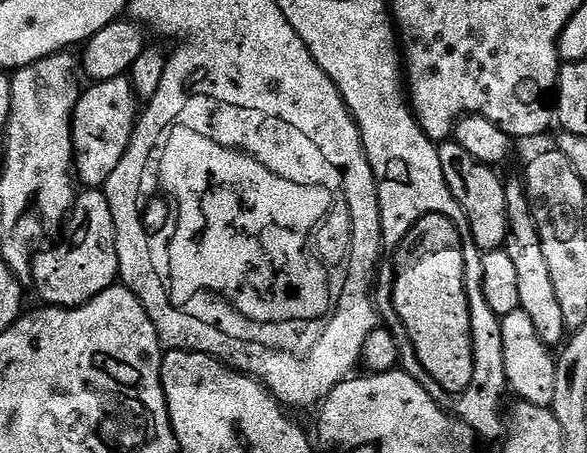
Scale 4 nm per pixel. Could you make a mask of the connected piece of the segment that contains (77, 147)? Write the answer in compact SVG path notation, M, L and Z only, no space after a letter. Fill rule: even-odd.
M129 76L96 81L89 87L91 89L87 93L85 90L79 96L78 105L74 109L74 167L77 180L83 181L83 186L102 187L112 171L120 167L120 159L124 159L130 140L134 137L136 94Z

